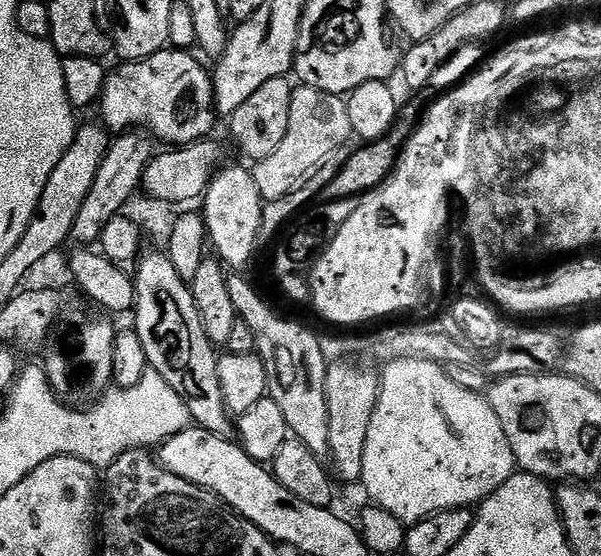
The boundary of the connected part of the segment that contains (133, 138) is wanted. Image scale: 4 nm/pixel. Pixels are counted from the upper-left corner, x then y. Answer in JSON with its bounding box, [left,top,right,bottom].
[69,129,154,249]

